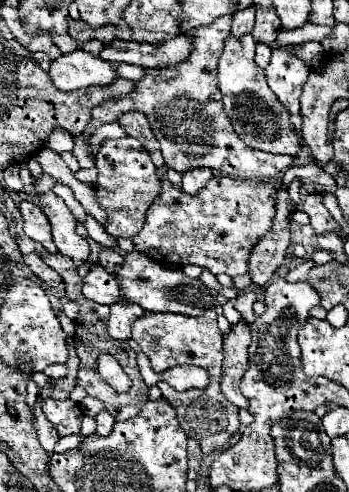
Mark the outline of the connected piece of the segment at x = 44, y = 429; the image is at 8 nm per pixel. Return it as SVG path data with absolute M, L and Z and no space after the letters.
M36 402L36 408L34 408L34 428L36 428L36 432L38 432L38 438L40 438L42 448L44 448L48 454L52 454L52 452L54 452L54 444L56 444L56 440L58 440L58 432L56 432L54 426L46 420L46 416L42 414L42 408L40 408L38 402Z

